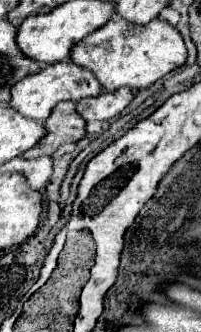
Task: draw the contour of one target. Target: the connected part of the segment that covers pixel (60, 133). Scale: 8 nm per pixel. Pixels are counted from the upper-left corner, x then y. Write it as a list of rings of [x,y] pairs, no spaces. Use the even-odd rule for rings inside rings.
[[[62,101],[54,107],[52,115],[46,121],[46,129],[46,137],[28,149],[22,155],[24,159],[54,155],[64,143],[78,143],[82,137],[86,137],[86,121],[78,115],[76,103],[70,101]]]

